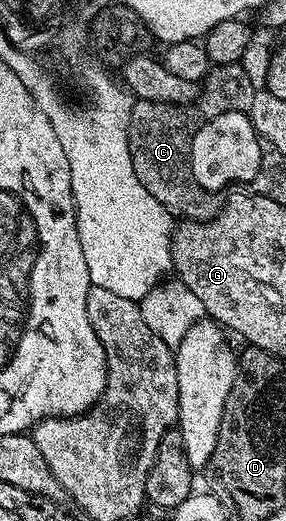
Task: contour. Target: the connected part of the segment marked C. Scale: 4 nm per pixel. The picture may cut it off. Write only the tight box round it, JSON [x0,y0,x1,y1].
[129,100,219,223]

